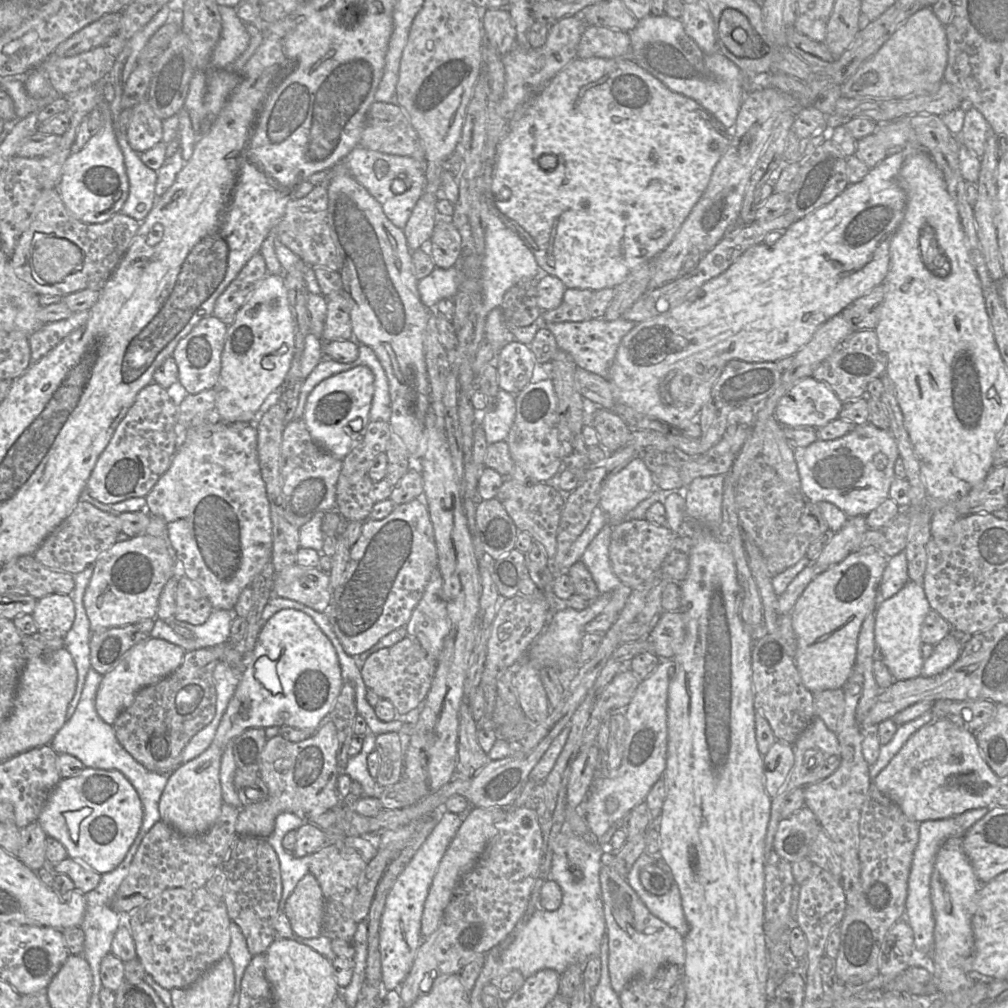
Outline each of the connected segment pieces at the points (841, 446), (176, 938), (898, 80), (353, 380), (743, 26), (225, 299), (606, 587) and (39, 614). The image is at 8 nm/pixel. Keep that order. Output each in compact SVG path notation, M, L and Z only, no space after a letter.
M867 422L857 425L848 434L834 440L816 440L806 447L794 449L801 481L801 492L806 501L830 502L842 510L848 518L867 516L889 498L889 489L895 479L894 464L900 457L897 443L890 430L882 430Z
M205 886L198 889L170 888L125 916L132 935L136 956L145 972L166 990L186 988L196 982L208 968L227 954L230 945L231 919L222 898L213 896Z
M925 6L911 15L893 35L841 85L841 96L853 98L905 97L935 92L944 80L948 62L946 26Z
M357 365L315 386L307 398L303 420L312 438L326 451L343 460L355 447L369 424L374 393L374 375L369 367Z
M725 9L719 19L717 36L735 56L758 58L761 56L760 39L748 18L740 11Z
M256 253L217 298L213 315L227 326L231 325L238 310L246 303L267 273L265 259L261 253Z
M605 525L586 548L581 557L600 592L606 594L615 589L626 586L612 569L609 558L609 546L612 526Z
M53 593L37 600L32 612L37 632L46 638L64 638L75 619L71 595Z

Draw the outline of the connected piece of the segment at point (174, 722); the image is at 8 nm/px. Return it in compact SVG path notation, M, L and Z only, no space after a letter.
M229 645L186 652L183 662L173 673L140 689L132 705L115 720L112 726L117 740L148 770L172 773L182 764L182 752L191 738L213 720L217 703L213 673L218 663L225 661Z

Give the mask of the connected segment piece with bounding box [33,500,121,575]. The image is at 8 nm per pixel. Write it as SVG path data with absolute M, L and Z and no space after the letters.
M80 500L72 513L46 537L33 555L47 568L75 575L93 565L105 551L117 542L120 532L120 520L117 514L102 511Z

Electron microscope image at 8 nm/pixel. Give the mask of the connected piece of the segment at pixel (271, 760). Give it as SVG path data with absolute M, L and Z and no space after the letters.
M328 716L312 735L300 742L290 742L280 735L267 739L260 755L259 775L268 788L268 796L264 801L239 810L235 826L237 835L267 838L274 830L276 817L281 813L289 812L305 817L338 806L341 798L336 790L336 751L336 726Z

